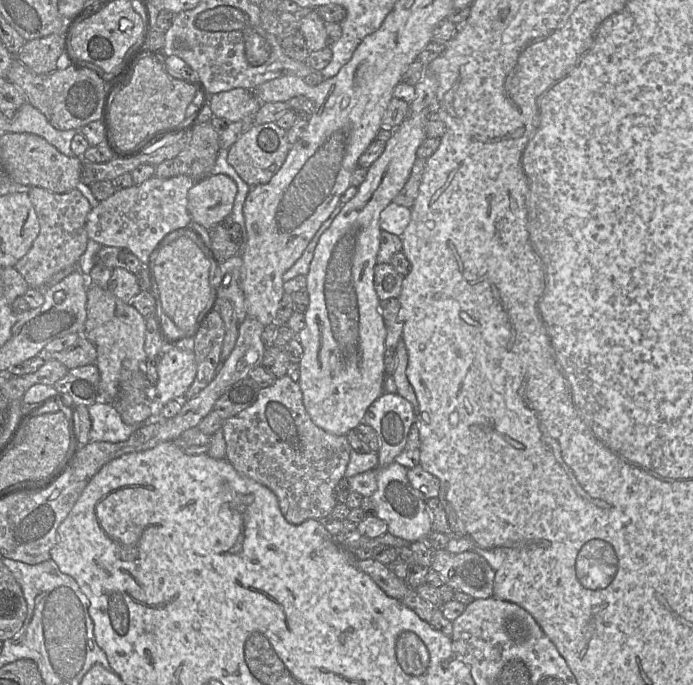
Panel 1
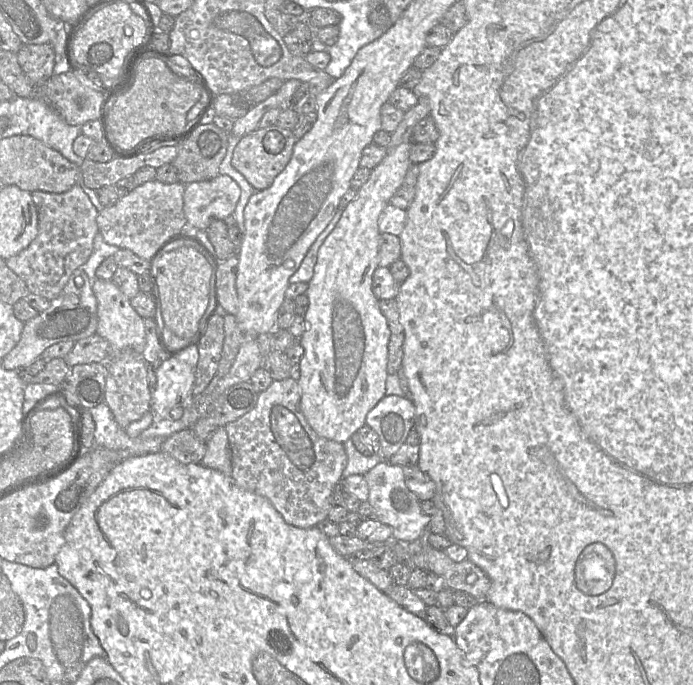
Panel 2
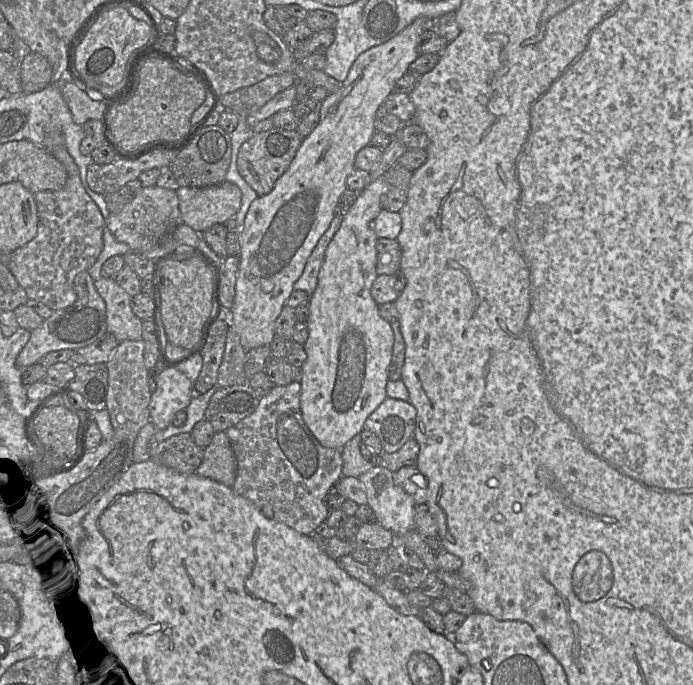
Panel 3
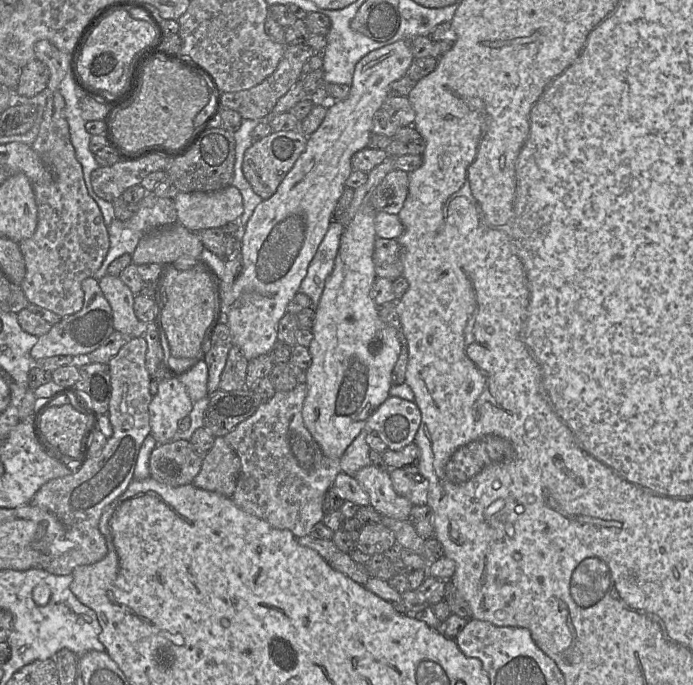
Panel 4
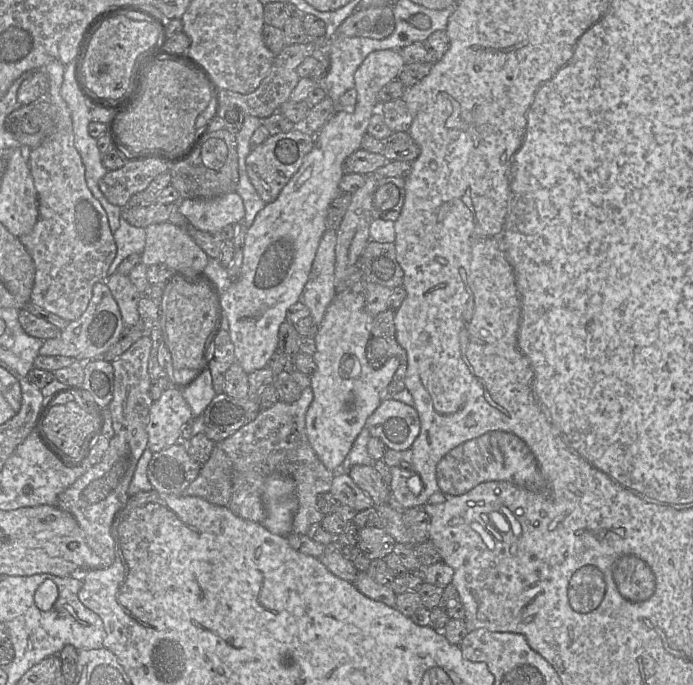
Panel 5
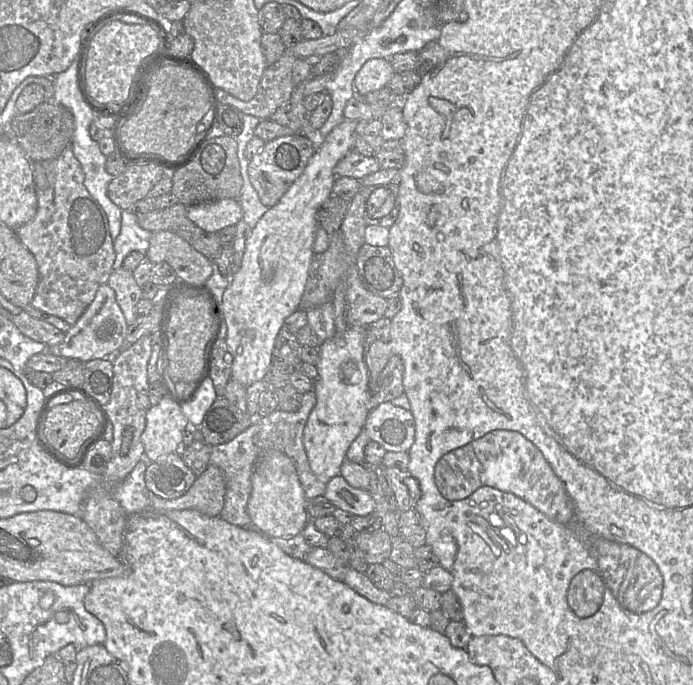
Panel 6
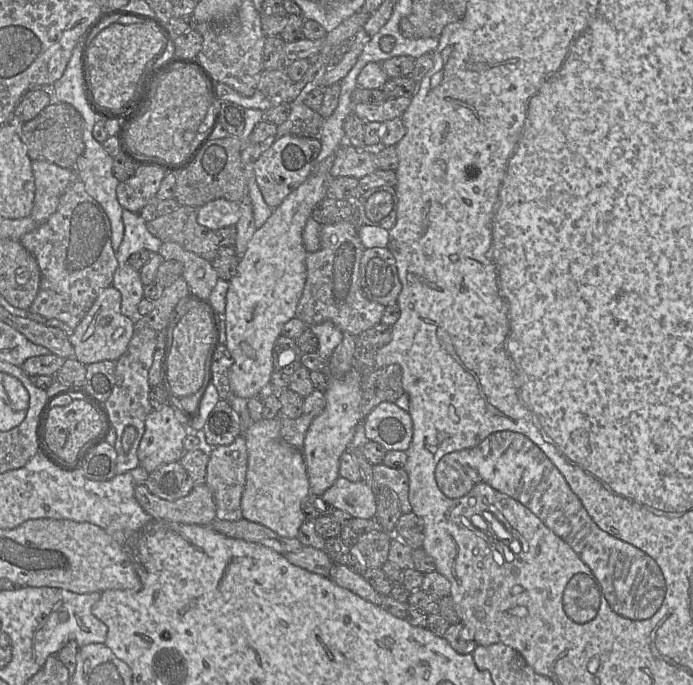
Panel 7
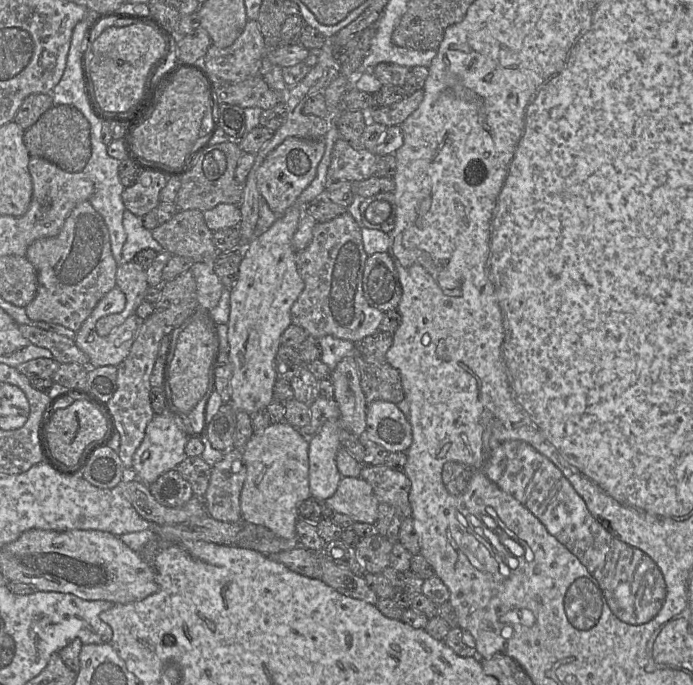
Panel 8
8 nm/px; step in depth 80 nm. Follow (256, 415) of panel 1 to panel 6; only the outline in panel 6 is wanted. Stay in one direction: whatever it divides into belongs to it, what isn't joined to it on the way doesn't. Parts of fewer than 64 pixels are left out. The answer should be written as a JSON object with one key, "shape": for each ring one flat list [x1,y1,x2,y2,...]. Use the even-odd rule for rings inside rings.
{"shape":[[308,391,302,395,301,405,297,411,286,412,277,409,267,416,255,416,253,423,231,441,212,446,209,462,220,468,226,479,224,506,219,517,238,527,246,528,251,525,247,511,247,503,252,489,251,476,260,456,269,450,281,451,293,461,306,502,324,495,326,484,312,472,303,444,304,428,315,404,315,392]]}

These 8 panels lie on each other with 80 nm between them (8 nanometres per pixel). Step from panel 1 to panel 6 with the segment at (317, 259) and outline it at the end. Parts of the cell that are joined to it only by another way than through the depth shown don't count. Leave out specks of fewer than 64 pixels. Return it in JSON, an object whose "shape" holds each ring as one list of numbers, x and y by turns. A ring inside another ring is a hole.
{"shape":[[349,326,342,334,337,334,318,347,319,360,316,364,317,379,313,383,316,404,309,414,303,433,303,444,312,472,323,483,327,484,331,478,340,474,340,468,346,459,347,451,359,435,370,413,368,401,370,399,369,370,364,360,364,340,366,327]]}

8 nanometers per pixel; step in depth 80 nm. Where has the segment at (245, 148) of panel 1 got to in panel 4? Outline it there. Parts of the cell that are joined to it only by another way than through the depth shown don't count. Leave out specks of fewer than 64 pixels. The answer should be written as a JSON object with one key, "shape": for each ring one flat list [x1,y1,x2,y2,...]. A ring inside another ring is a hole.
{"shape":[[299,129,272,132,260,140,253,141,245,151,242,164,243,174,253,191,261,199,266,200,276,192,279,184,304,152,307,139,308,136,300,132]]}

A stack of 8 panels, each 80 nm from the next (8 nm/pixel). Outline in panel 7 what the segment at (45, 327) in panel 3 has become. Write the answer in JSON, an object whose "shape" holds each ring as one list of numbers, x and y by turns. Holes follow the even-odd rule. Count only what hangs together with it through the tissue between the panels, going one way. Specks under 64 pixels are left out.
{"shape":[[110,286,101,291,87,314,74,328,69,341,75,351,74,358,84,365,105,360,116,362,127,350,134,333,134,321,121,313,121,293]]}

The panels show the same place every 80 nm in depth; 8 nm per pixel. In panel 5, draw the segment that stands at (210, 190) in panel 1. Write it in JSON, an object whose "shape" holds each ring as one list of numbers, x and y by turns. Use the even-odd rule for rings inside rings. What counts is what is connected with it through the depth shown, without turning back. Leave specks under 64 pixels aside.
{"shape":[[236,192,216,198,181,199,178,209,201,231,221,231,229,224,241,223,245,214,243,201]]}

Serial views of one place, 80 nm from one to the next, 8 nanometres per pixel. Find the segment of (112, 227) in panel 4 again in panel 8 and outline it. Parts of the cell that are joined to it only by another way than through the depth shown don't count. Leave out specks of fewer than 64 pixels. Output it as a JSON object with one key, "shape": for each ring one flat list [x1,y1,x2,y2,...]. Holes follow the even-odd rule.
{"shape":[[127,209,124,211,123,226,126,232,126,241,122,249,122,262,132,261,135,255,144,249,152,249,157,253,164,251,153,238,151,231,143,226,141,218]]}

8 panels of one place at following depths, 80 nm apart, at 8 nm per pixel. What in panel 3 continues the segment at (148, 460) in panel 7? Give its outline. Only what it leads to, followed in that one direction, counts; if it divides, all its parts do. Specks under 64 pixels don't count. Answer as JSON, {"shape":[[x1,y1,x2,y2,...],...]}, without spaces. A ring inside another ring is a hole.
{"shape":[[176,367,164,368,149,404,150,420,156,430,171,425,176,413,186,410,193,397,193,382]]}

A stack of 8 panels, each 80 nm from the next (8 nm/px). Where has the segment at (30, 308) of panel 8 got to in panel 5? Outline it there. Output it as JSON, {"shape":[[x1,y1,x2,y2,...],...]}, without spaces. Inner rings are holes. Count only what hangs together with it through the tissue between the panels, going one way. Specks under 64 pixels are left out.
{"shape":[[52,61,42,68,49,80,48,96,56,109,56,126,38,147,26,150,38,197,38,219,30,233,18,238,35,265,30,303,71,322,87,309,93,286,106,281,116,244,107,213,87,186,85,167,74,146,70,111,61,95,65,67]]}

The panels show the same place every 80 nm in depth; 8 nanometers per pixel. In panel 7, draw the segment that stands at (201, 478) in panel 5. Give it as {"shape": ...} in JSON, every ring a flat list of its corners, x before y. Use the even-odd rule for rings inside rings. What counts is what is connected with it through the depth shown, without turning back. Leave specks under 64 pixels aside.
{"shape":[[205,483,194,486,187,496,175,501,155,496,146,484,136,485,134,495,141,508,155,522,206,526,216,518,215,501]]}

